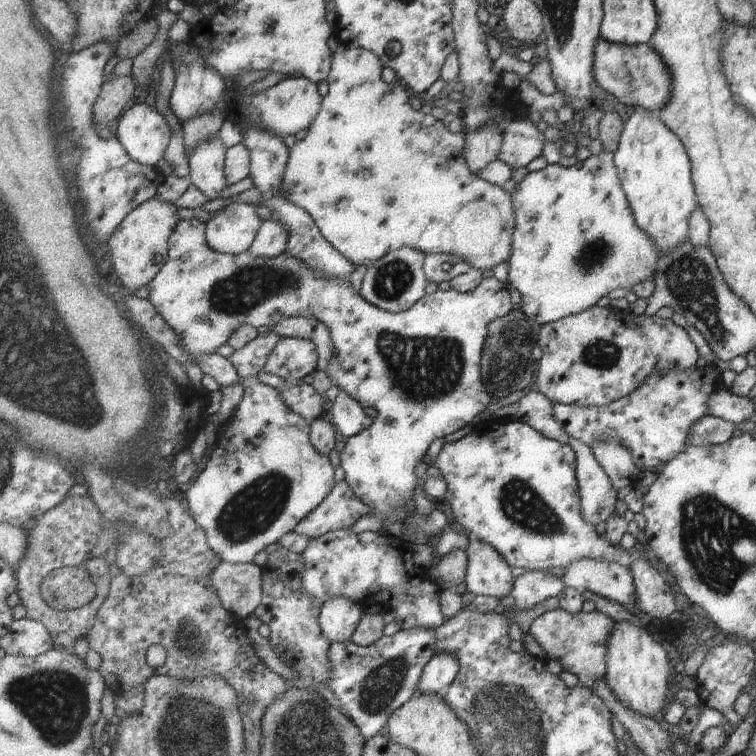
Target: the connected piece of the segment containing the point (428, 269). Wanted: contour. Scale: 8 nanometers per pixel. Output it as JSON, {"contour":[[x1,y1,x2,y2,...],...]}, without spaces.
{"contour":[[429,253,425,256,424,273,431,282,450,282,473,268,470,262,453,253]]}

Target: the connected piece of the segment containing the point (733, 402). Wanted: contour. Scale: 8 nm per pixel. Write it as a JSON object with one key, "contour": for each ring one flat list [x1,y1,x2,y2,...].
{"contour":[[716,389,706,400,706,414,737,424,751,416,753,403,745,396,739,397,726,389]]}

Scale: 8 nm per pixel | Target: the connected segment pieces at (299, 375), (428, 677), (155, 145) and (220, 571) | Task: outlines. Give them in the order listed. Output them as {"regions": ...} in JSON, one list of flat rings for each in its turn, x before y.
{"regions":[[[284,337,279,341,263,372,283,377,288,385,296,387,317,368,316,344,300,337]],[[446,652,437,653,427,663,417,694,444,694,458,678,461,665,458,656]],[[141,102,130,106,118,122,117,138,136,161,156,167,165,156,172,130,157,110]],[[223,561,211,576,224,607,238,620,249,618,264,599,262,567]]]}

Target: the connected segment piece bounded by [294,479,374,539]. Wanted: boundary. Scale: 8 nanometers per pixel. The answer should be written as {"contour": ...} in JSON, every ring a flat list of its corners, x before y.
{"contour":[[343,479,335,483,323,504,299,522,294,531,316,539,328,532,349,529,373,512,374,508,365,504]]}

